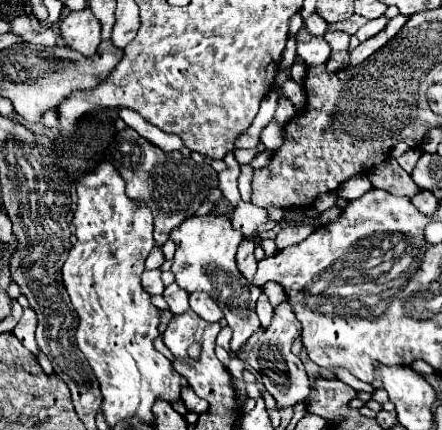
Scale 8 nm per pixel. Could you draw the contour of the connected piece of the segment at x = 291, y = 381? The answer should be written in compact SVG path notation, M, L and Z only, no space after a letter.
M284 303L280 309L274 311L272 325L262 331L262 335L254 341L252 349L248 351L248 359L246 359L248 365L254 367L260 373L262 383L264 383L266 391L276 399L276 407L278 409L286 409L286 407L292 407L296 403L306 401L306 397L308 397L308 393L312 389L302 361L290 351L292 341L300 335L300 331L302 331L300 321L292 313L290 305Z

